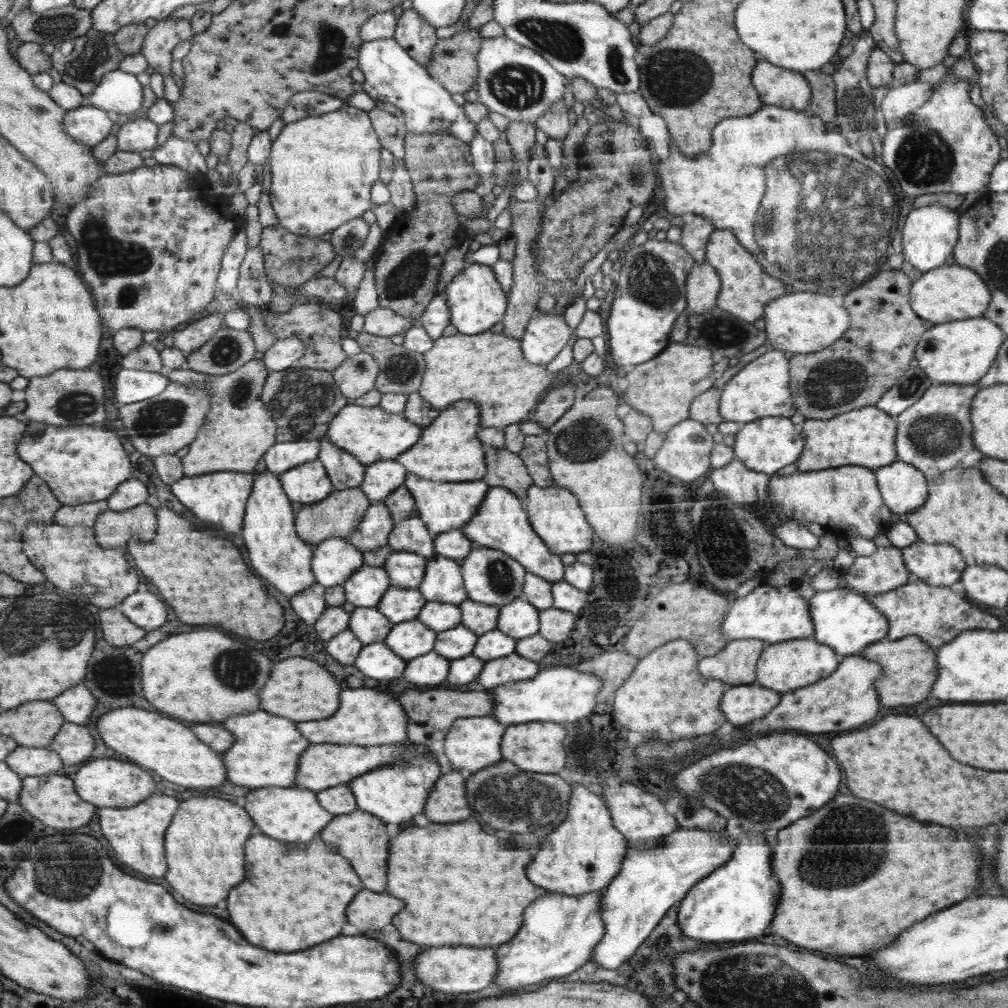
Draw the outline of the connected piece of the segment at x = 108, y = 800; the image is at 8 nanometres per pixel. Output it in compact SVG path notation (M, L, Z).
M100 758L100 760L92 760L84 764L76 772L74 782L78 782L78 794L82 794L86 802L94 802L96 806L108 806L108 808L134 806L142 802L144 798L148 798L156 786L152 776L146 774L138 764L130 764L130 762L122 762L114 758Z

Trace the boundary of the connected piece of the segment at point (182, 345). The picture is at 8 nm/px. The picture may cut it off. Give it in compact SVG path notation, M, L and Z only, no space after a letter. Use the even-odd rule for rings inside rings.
M211 313L173 334L173 346L185 354L198 350L222 326L222 313Z

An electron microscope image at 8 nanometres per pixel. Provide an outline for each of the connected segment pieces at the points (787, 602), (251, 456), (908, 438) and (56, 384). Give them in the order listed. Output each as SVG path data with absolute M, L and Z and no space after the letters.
M795 579L792 583L774 588L760 583L756 590L753 590L734 602L733 609L724 620L723 639L725 641L737 641L740 639L758 639L766 644L774 644L782 641L792 641L797 638L808 638L816 634L815 626L812 626L808 612L808 600L804 600L798 592L796 585L799 586L800 579Z
M255 359L244 364L238 371L221 376L181 367L165 372L169 380L184 386L204 387L211 396L212 405L204 417L204 426L198 432L198 442L192 442L188 454L182 458L183 473L186 476L225 471L252 473L266 450L278 443L276 423L259 399L269 372L262 360Z
M932 384L922 396L922 402L918 402L918 406L910 406L905 413L895 416L894 418L898 418L897 426L902 426L902 430L898 430L898 454L902 454L901 461L916 466L918 470L924 471L927 477L940 476L942 472L950 469L959 468L961 470L978 466L984 454L974 446L970 402L979 389L976 384L968 384L968 386Z
M58 370L50 376L35 377L25 392L29 405L24 415L28 422L46 422L52 426L66 427L96 424L106 418L104 384L102 378L92 370Z

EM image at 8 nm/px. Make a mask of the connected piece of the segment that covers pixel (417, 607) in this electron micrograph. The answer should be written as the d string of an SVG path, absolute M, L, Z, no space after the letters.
M390 586L390 589L381 598L377 609L389 618L393 625L404 621L412 621L422 610L427 599L418 589L403 589L397 586Z

